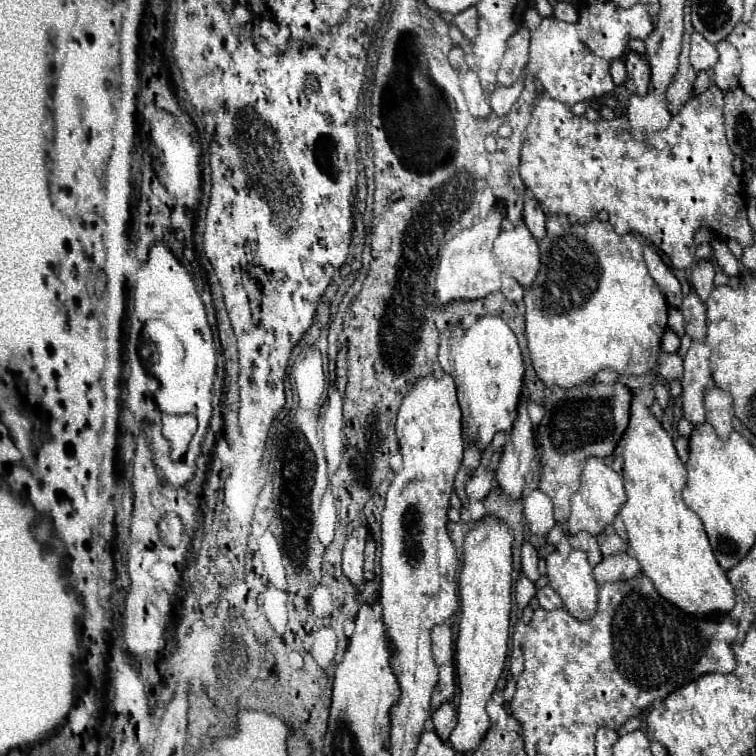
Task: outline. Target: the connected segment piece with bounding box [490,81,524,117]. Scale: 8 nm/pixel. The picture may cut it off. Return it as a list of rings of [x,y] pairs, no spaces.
[[[522,81],[514,83],[512,87],[498,87],[496,93],[492,93],[492,97],[490,97],[490,107],[492,107],[492,111],[494,111],[498,117],[508,115],[510,109],[512,109],[512,105],[518,101],[522,89],[524,89],[524,83],[522,83]]]

